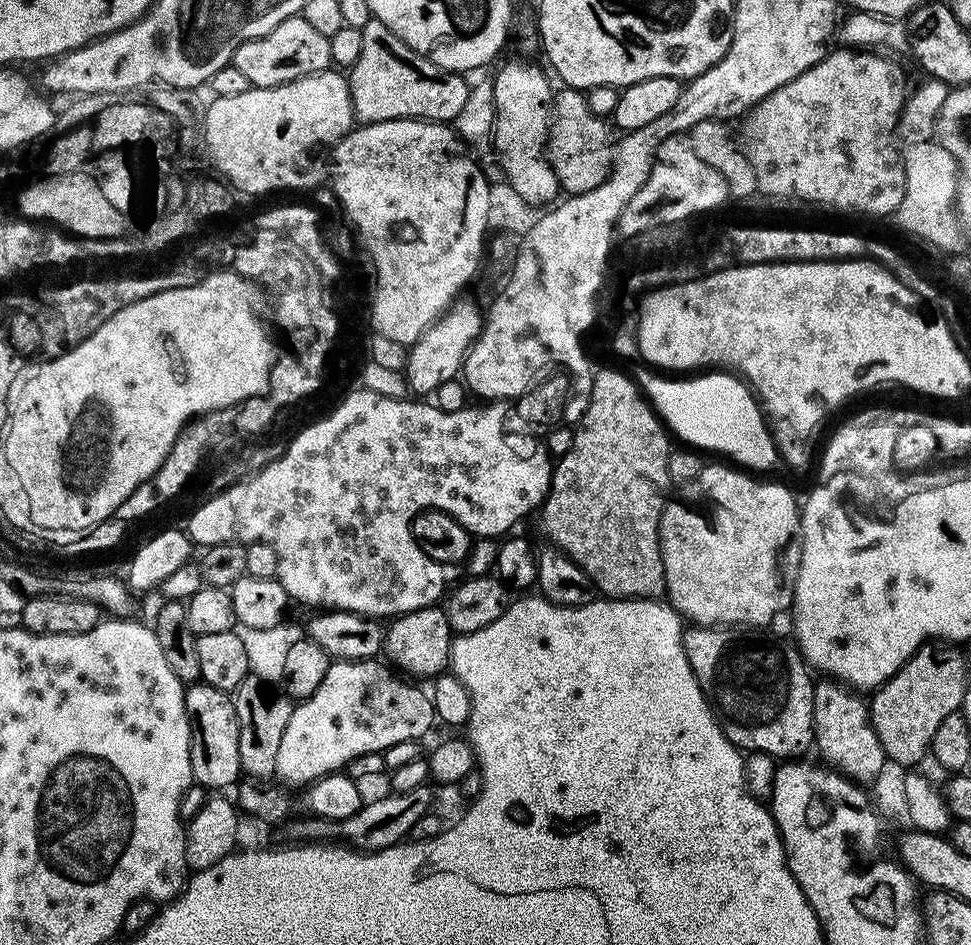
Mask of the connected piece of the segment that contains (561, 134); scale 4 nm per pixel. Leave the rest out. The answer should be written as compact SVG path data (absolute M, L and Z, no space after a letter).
M567 86L561 87L555 93L552 102L552 144L554 145L554 163L556 173L560 178L560 187L565 193L573 196L581 196L608 181L612 169L616 165L618 155L617 145L612 145L612 132L608 129L609 121L602 116L596 116L594 110L590 110L587 95L583 91Z

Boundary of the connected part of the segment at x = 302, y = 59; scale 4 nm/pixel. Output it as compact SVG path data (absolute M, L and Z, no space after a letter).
M297 14L278 22L270 34L242 42L232 55L232 65L248 80L253 88L273 88L306 78L310 74L327 72L333 67L330 52L331 42L326 34L321 34L303 14Z

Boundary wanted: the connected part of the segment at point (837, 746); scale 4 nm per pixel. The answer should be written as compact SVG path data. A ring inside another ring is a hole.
M820 678L815 681L812 701L812 739L815 751L820 751L819 759L841 776L846 776L861 786L872 786L881 773L886 757L882 742L878 742L878 734L872 725L865 697L835 679Z

